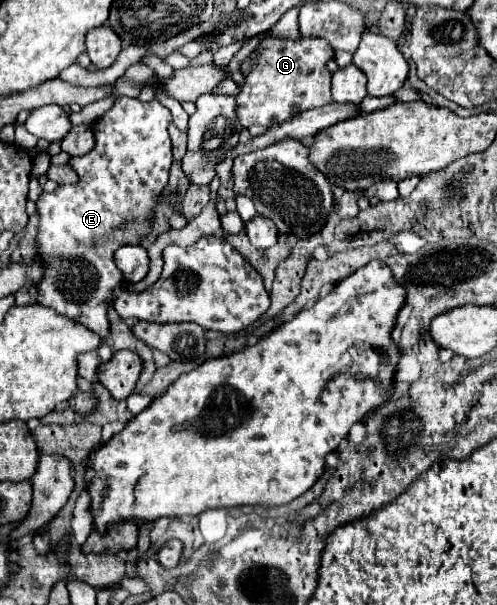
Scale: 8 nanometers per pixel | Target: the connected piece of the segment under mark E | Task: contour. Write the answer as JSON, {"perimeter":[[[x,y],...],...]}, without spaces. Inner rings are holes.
{"perimeter":[[[119,97],[115,105],[93,125],[97,139],[95,149],[89,155],[73,157],[69,163],[79,173],[81,181],[77,185],[59,185],[53,193],[43,193],[37,201],[37,211],[41,215],[37,241],[41,245],[41,259],[47,263],[43,281],[37,285],[37,301],[101,335],[101,347],[97,353],[79,355],[79,375],[91,383],[97,383],[97,365],[111,357],[105,341],[109,335],[107,303],[113,299],[113,291],[121,283],[121,271],[113,263],[113,253],[121,245],[137,245],[149,231],[149,217],[153,215],[169,181],[169,167],[173,163],[171,139],[167,131],[169,123],[171,113],[159,101],[153,99],[149,103],[141,103],[131,97]]]}

